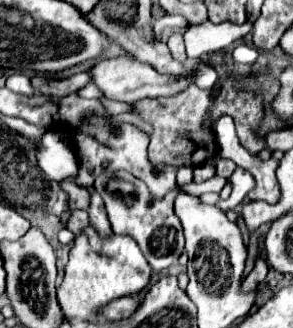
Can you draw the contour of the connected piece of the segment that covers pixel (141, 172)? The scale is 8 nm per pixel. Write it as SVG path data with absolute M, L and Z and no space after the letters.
M89 116L89 122L81 128L75 130L75 136L71 136L75 150L79 152L79 176L73 180L77 186L91 190L93 188L93 178L99 174L101 164L109 162L109 170L125 170L129 174L133 174L135 178L143 180L147 184L147 188L155 194L155 196L165 196L169 190L173 190L175 184L175 170L167 168L165 174L155 176L151 164L147 162L147 144L149 144L149 136L143 134L141 130L137 130L131 124L121 124L119 126L119 136L113 134L113 126L97 116Z

